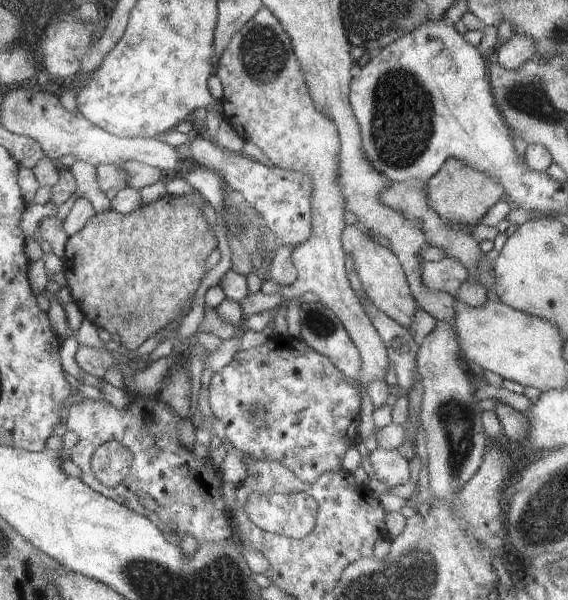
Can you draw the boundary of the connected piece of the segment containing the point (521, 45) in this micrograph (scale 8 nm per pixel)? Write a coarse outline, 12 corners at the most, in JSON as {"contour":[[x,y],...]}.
{"contour":[[515,33],[498,46],[498,64],[516,70],[537,53],[536,41]]}

